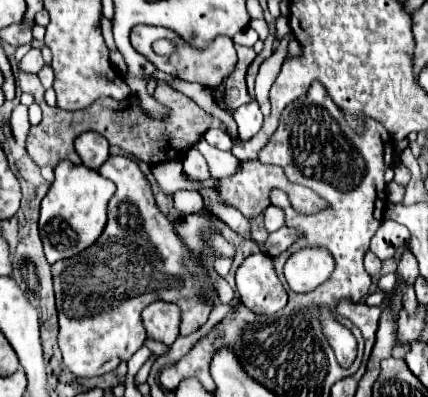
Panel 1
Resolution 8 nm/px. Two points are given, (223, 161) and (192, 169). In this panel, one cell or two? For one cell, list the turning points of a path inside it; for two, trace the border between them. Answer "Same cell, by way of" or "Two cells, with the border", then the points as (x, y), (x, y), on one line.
Two cells, with the border (192, 147), (196, 150), (199, 150), (199, 153), (202, 156), (204, 156), (205, 161), (209, 166), (209, 173), (211, 174), (211, 176)

